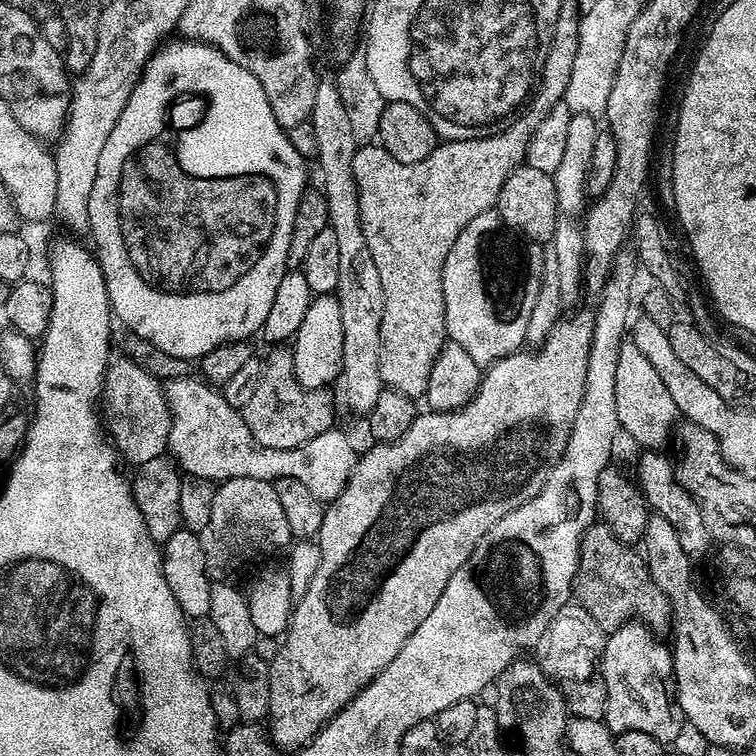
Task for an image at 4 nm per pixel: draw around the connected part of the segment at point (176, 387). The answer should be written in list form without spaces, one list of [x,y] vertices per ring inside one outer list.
[[[187,375],[167,381],[164,397],[171,412],[169,453],[185,475],[209,482],[234,477],[275,483],[284,477],[292,477],[320,503],[329,504],[345,488],[356,465],[358,452],[338,428],[323,431],[298,447],[262,446],[249,434],[243,413],[230,406],[219,389],[199,377]]]

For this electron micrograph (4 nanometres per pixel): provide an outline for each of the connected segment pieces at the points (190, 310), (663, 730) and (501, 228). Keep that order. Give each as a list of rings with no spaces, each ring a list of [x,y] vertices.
[[[172,38],[156,49],[152,57],[149,58],[148,64],[141,74],[140,81],[134,86],[133,93],[130,94],[125,109],[122,110],[122,114],[118,117],[118,122],[114,125],[114,130],[111,130],[106,146],[102,149],[102,154],[99,155],[97,177],[94,179],[94,186],[89,196],[89,224],[87,231],[90,235],[92,234],[92,240],[96,243],[94,255],[104,275],[106,290],[108,291],[108,302],[115,319],[119,323],[121,320],[129,328],[127,331],[131,335],[140,336],[146,342],[158,346],[158,350],[166,350],[166,354],[189,362],[199,361],[201,356],[210,354],[210,350],[214,350],[223,344],[229,344],[231,340],[248,340],[252,338],[255,332],[257,335],[263,329],[266,322],[266,314],[270,314],[270,305],[274,303],[274,293],[278,290],[278,282],[282,282],[284,273],[288,268],[290,234],[294,234],[294,214],[298,214],[298,202],[303,198],[306,191],[303,164],[306,164],[306,157],[298,154],[298,150],[294,150],[286,129],[277,122],[270,110],[270,102],[266,98],[266,90],[262,90],[262,82],[258,82],[258,78],[254,78],[254,74],[250,74],[250,70],[246,70],[246,66],[238,66],[238,62],[226,58],[226,54],[222,54],[217,48],[211,48],[209,44],[201,44],[199,40]]]
[[[625,622],[622,627],[615,628],[607,637],[604,653],[598,660],[598,672],[606,686],[605,724],[613,734],[642,730],[642,734],[650,734],[650,738],[661,744],[671,745],[678,738],[678,730],[686,722],[679,704],[676,702],[676,689],[672,679],[672,650],[667,643],[647,623]]]
[[[496,210],[478,214],[458,242],[450,246],[442,266],[444,330],[451,343],[462,346],[481,366],[501,360],[526,344],[526,325],[542,278],[544,248],[512,231]]]

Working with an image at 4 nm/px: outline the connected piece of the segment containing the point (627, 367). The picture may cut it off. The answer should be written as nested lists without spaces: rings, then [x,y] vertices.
[[[625,342],[620,345],[620,353],[618,354],[618,366],[616,367],[616,373],[614,374],[614,398],[618,402],[618,422],[620,423],[623,435],[628,435],[630,439],[636,444],[641,444],[639,447],[644,450],[660,450],[665,446],[664,443],[669,443],[670,437],[673,435],[674,429],[678,424],[678,413],[674,406],[674,398],[670,398],[670,393],[666,390],[666,385],[662,383],[662,378],[658,378],[658,373],[655,372],[654,366],[650,366],[650,362],[642,354],[642,350],[638,350],[638,346],[634,346],[630,342]]]

